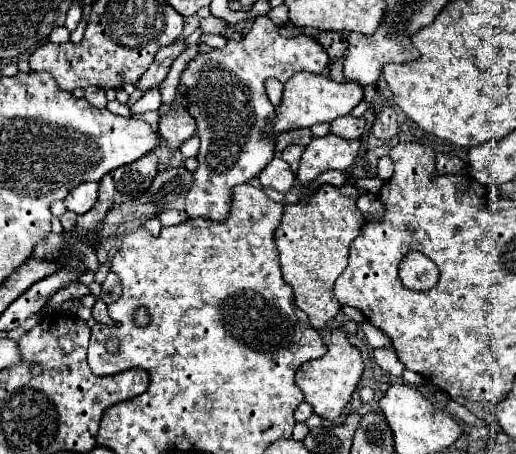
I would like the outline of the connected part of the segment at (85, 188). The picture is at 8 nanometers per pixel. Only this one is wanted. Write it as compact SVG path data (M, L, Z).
M83 182L67 194L65 206L75 214L85 214L95 204L95 200L97 200L97 182Z

